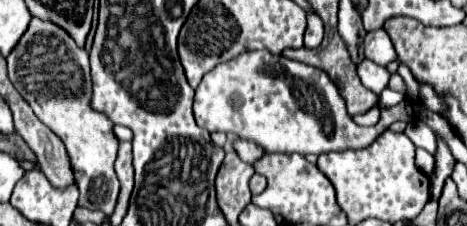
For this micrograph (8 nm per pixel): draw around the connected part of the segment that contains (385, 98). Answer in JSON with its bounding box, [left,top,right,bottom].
[380,88,404,108]

